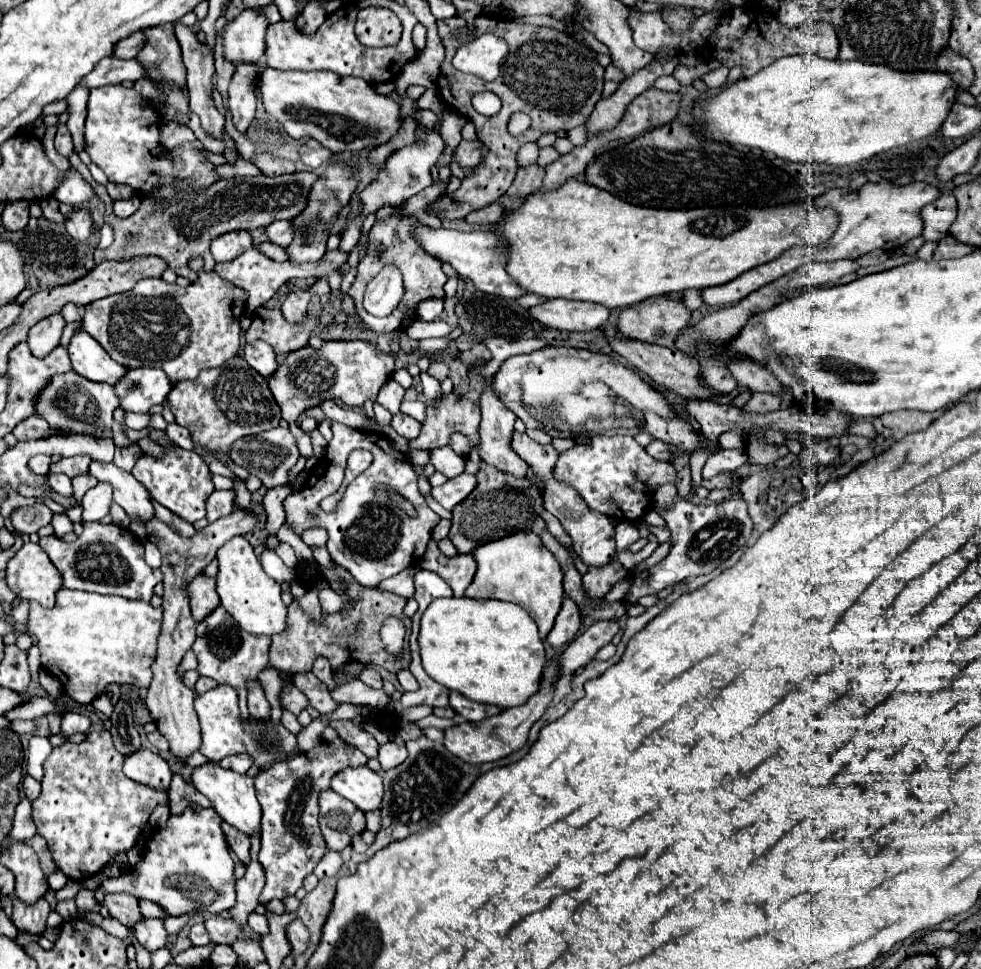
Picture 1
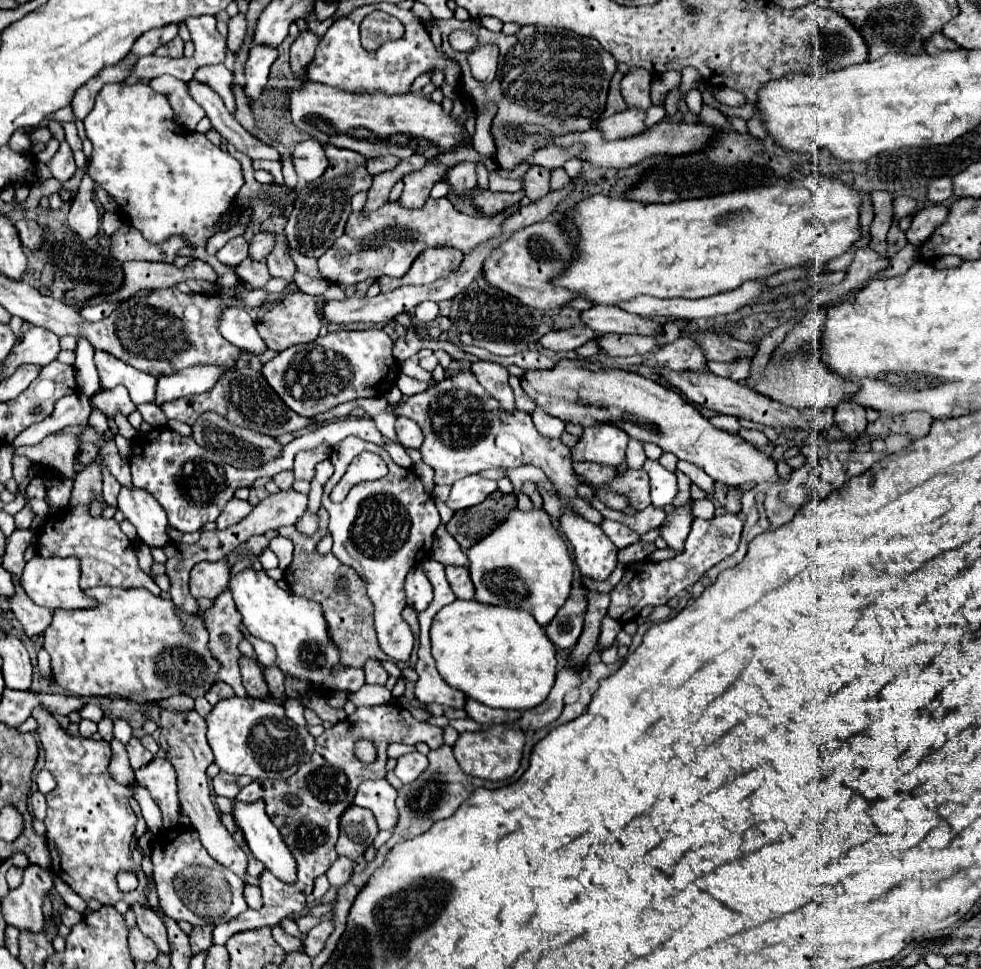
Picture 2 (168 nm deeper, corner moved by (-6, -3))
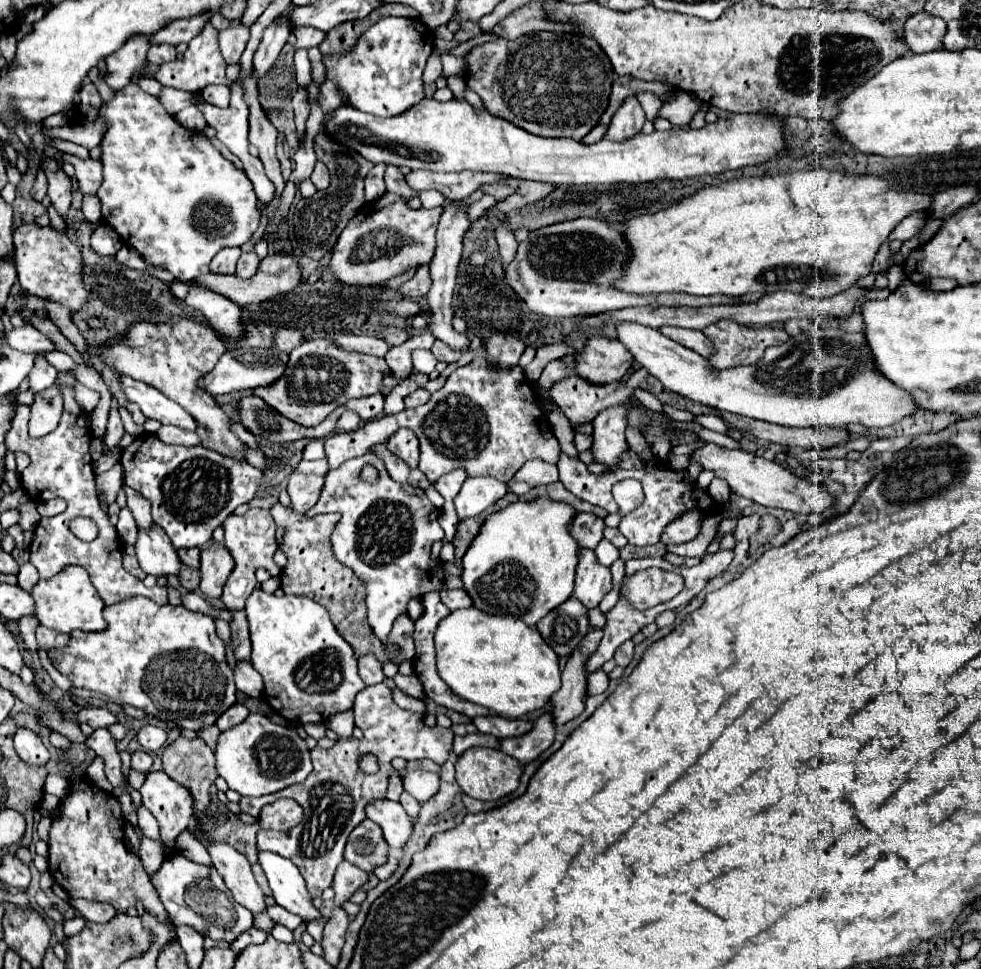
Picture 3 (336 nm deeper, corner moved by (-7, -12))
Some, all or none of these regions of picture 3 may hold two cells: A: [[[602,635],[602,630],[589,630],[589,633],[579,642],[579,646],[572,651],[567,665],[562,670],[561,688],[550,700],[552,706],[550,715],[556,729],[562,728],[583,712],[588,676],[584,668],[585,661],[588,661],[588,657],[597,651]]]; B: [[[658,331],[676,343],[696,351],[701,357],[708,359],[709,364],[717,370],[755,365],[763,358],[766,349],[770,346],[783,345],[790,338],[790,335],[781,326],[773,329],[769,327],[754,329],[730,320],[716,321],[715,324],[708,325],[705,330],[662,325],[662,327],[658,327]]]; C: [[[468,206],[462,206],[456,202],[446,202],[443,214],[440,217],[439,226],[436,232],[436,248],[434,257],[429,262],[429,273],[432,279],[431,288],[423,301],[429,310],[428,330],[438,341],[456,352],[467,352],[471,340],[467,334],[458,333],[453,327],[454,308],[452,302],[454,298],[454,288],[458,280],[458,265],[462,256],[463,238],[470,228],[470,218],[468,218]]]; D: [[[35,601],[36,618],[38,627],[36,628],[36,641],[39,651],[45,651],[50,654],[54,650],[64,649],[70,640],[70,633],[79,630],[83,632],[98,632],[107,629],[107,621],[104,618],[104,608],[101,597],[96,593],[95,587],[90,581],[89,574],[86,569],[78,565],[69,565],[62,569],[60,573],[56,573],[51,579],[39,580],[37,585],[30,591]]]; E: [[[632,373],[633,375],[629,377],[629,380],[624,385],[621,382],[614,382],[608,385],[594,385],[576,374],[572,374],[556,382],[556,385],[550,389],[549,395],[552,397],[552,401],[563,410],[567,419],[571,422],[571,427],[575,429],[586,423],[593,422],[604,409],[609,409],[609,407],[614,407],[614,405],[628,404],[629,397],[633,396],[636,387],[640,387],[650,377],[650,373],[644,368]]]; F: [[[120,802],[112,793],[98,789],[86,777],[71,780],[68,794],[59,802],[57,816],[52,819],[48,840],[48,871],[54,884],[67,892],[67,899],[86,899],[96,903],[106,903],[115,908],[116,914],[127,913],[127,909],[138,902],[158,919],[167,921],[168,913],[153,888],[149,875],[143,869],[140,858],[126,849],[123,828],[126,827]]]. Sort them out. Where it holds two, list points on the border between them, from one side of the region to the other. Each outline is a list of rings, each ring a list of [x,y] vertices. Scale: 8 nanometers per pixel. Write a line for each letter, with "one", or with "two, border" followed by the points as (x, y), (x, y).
A: one
B: two, border (702, 330), (701, 332), (713, 349), (709, 359)
C: one
D: two, border (38, 624), (43, 624), (58, 632), (69, 635)
E: one
F: one

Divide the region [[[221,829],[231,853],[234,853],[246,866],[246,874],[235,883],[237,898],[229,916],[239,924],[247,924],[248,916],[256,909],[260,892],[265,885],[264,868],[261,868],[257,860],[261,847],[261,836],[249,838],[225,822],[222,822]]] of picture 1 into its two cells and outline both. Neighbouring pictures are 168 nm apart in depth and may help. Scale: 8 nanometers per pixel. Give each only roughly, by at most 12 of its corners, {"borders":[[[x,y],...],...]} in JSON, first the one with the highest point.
{"borders":[[[229,823],[221,829],[231,853],[251,863],[251,838]],[[252,836],[251,863],[235,883],[229,916],[247,924],[265,885],[257,860],[261,836]]]}

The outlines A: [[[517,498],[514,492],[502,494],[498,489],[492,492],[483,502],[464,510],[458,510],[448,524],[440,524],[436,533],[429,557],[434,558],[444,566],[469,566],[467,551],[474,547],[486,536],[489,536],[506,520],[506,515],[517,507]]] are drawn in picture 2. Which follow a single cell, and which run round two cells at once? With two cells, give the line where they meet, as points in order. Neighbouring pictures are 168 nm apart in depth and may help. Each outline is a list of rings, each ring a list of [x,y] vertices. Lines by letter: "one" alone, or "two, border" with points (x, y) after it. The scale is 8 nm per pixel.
A: two, border (446, 525), (445, 527), (449, 534), (466, 553)

